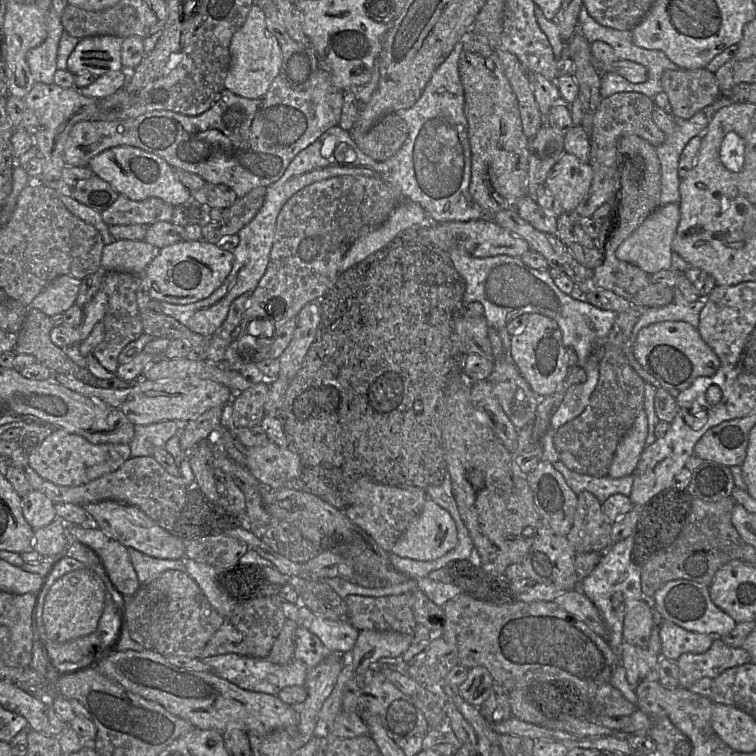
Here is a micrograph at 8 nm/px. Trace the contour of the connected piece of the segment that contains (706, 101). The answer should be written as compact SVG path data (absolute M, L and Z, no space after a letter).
M705 67L666 70L661 85L676 120L690 119L721 95L715 74Z

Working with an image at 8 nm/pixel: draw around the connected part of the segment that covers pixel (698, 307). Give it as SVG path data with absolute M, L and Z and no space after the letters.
M675 288L672 302L662 307L644 308L631 332L631 347L639 331L651 324L663 321L683 321L697 328L699 316L706 299L699 297L696 301L687 301Z

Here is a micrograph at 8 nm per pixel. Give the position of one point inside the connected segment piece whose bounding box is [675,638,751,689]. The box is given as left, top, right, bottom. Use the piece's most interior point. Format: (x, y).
(719, 657)

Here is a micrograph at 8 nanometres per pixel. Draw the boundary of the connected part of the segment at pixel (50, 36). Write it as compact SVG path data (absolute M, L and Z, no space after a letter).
M50 9L47 14L47 37L45 41L26 54L26 61L35 83L54 84L57 52L63 31L60 16L53 9Z

